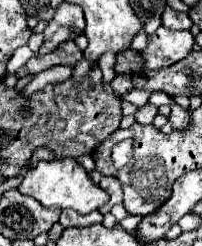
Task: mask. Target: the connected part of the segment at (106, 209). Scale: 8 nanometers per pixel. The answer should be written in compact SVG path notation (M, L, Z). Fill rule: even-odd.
M102 177L100 187L110 195L110 201L100 209L100 213L106 215L106 213L110 213L110 209L112 209L116 203L122 203L122 189L120 189L118 179L114 179L114 177Z

